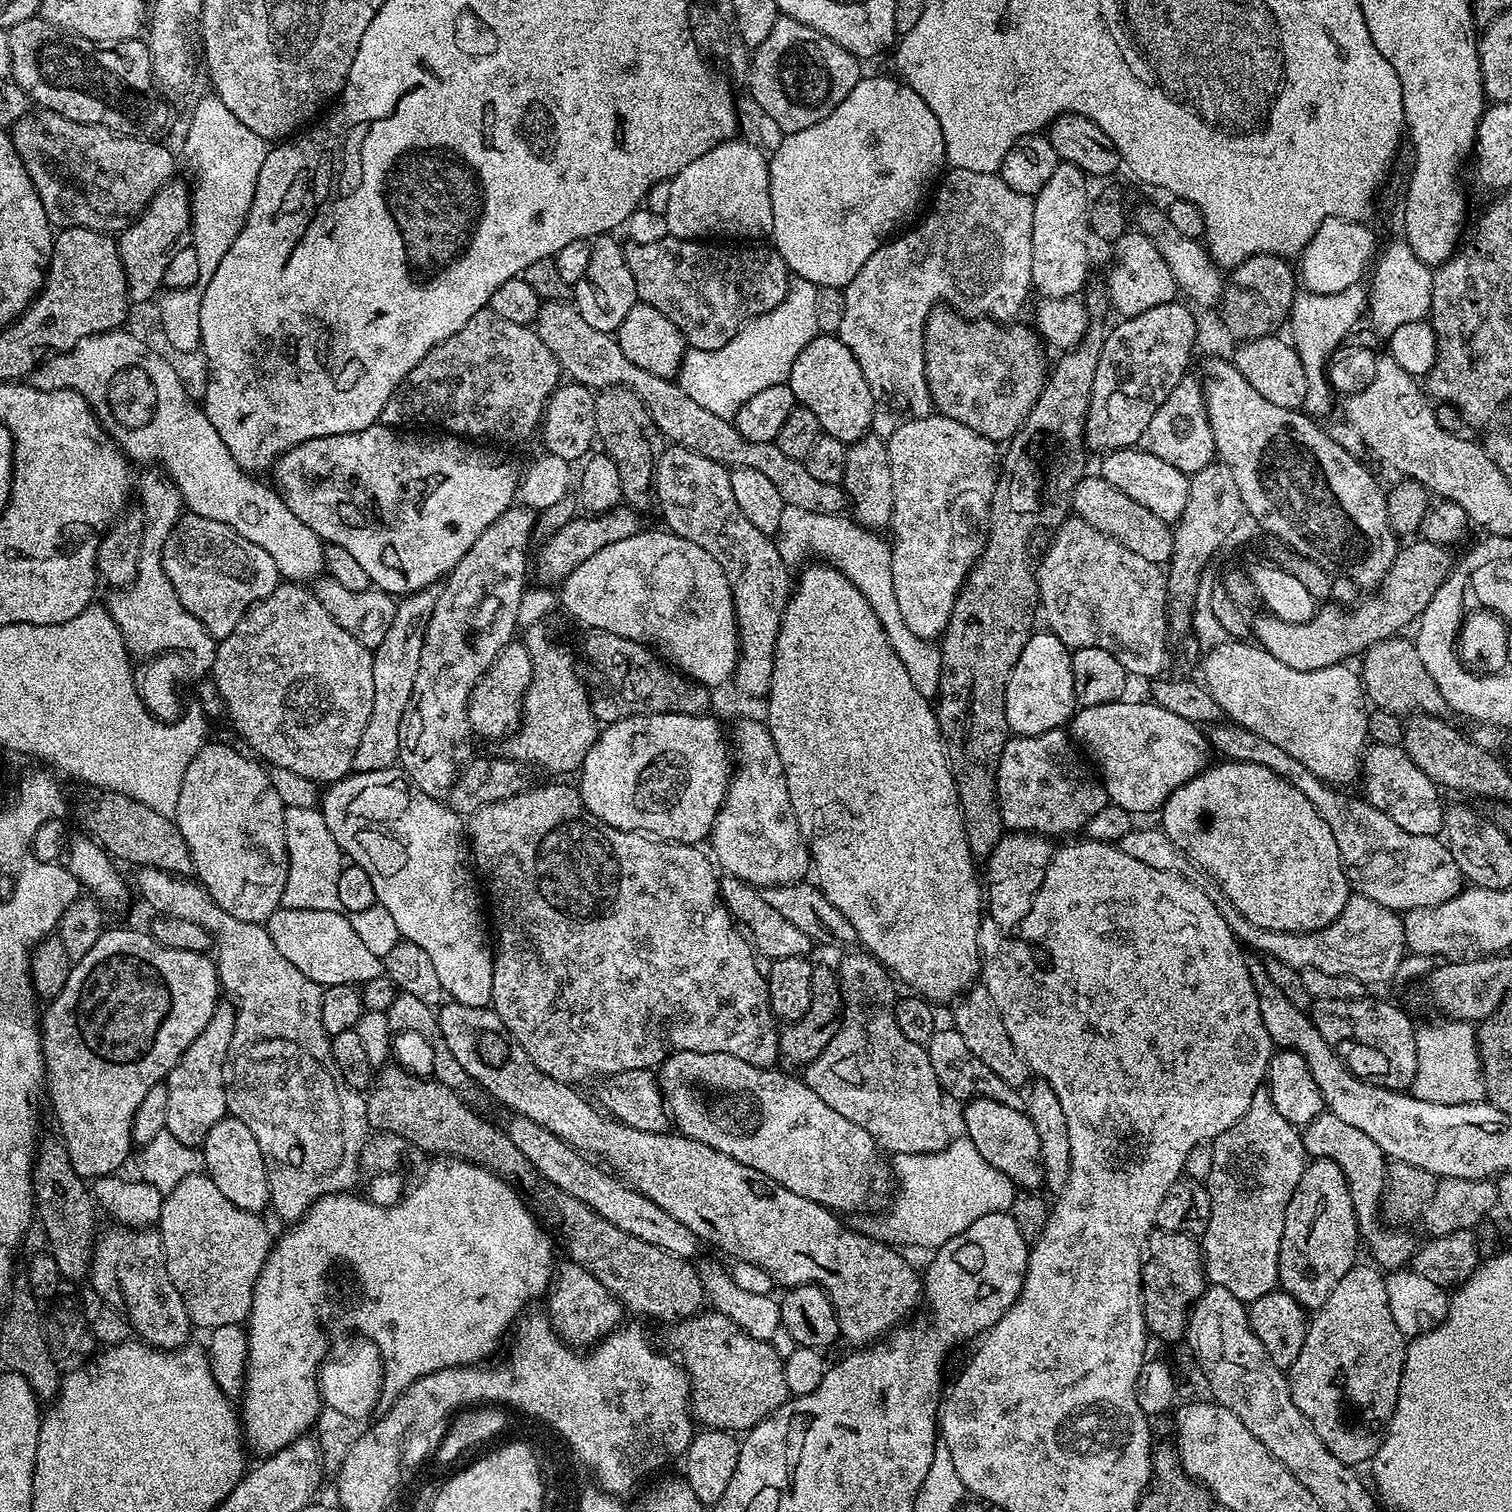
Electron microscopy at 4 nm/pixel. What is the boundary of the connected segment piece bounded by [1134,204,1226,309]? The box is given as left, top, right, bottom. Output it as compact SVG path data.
M1144 204L1137 212L1135 209L1134 224L1138 231L1158 248L1158 253L1170 268L1177 289L1181 293L1188 292L1189 298L1198 307L1215 309L1223 297L1226 276L1220 265L1208 253L1207 247L1199 239L1186 237L1181 229L1173 226L1163 207L1155 208L1152 204Z

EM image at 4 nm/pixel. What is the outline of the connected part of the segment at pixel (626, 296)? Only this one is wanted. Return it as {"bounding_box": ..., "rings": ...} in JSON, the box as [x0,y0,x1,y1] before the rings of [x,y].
{"bounding_box":[574,234,638,334],"rings":[[[605,234],[592,240],[590,263],[586,265],[586,274],[574,286],[574,303],[582,318],[586,318],[586,323],[594,326],[594,330],[602,330],[609,334],[615,333],[616,328],[622,326],[622,318],[626,318],[626,314],[630,314],[630,310],[638,303],[634,274],[624,257],[625,245],[619,244],[614,237],[616,236]]]}

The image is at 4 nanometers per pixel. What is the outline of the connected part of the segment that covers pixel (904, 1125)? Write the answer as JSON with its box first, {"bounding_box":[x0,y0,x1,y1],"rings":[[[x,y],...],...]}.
{"bounding_box":[802,950,950,1154],"rings":[[[856,950],[845,951],[848,953],[841,958],[840,964],[838,963],[840,989],[844,999],[844,1019],[840,1022],[838,1034],[834,1038],[830,1038],[830,1046],[826,1046],[826,1050],[822,1050],[822,1054],[818,1054],[818,1058],[803,1069],[802,1079],[804,1084],[810,1086],[810,1090],[814,1090],[814,1094],[818,1094],[818,1098],[822,1098],[822,1102],[826,1102],[826,1106],[830,1106],[830,1110],[838,1110],[838,1114],[842,1114],[842,1118],[850,1118],[850,1122],[854,1122],[854,1126],[862,1126],[862,1130],[866,1130],[866,1134],[873,1136],[885,1153],[930,1154],[942,1150],[947,1146],[950,1139],[948,1120],[944,1117],[944,1103],[946,1103],[946,1100],[941,1093],[938,1078],[934,1078],[934,1066],[930,1066],[928,1049],[918,1042],[910,1042],[910,1038],[906,1038],[906,1034],[902,1034],[902,1030],[898,1030],[898,1022],[894,1022],[894,1006],[898,999],[898,991],[896,992],[897,985],[894,983],[888,969],[871,952],[867,950],[852,951]]]}

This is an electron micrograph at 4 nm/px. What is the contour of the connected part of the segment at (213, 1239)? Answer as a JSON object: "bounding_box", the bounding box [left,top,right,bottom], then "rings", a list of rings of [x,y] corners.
{"bounding_box":[158,1172,274,1329],"rings":[[[204,1172],[182,1178],[174,1190],[166,1193],[158,1221],[166,1274],[170,1274],[174,1290],[182,1294],[197,1329],[243,1325],[247,1321],[258,1274],[274,1243],[260,1219],[257,1213],[234,1206]]]}

